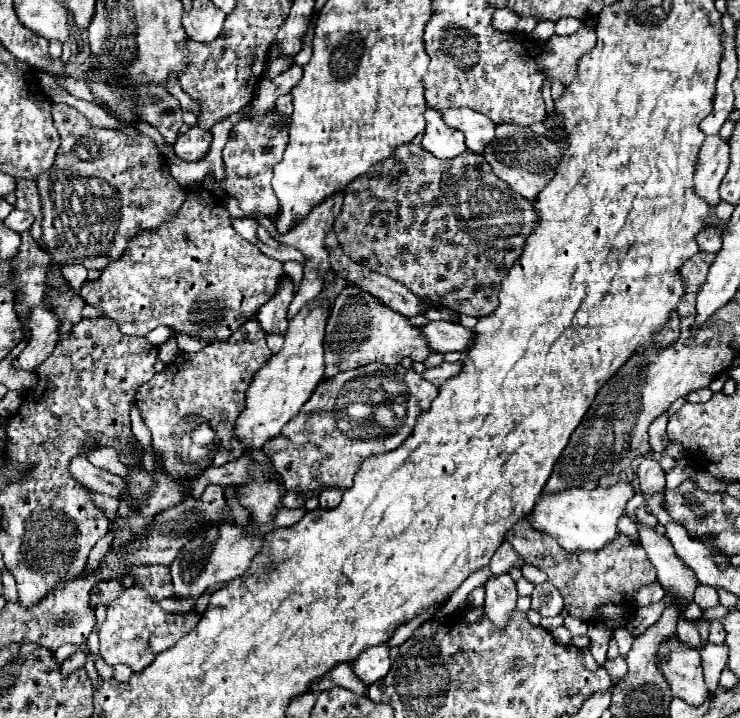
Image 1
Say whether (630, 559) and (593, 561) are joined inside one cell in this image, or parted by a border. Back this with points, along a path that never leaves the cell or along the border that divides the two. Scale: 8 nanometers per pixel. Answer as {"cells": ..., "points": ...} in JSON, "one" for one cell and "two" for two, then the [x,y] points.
{"cells":"one","points":[[610,558]]}

